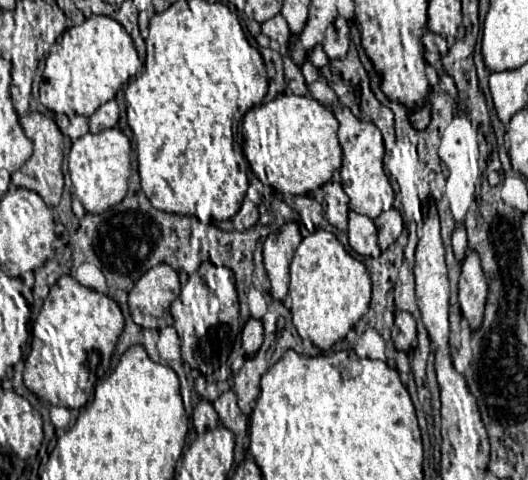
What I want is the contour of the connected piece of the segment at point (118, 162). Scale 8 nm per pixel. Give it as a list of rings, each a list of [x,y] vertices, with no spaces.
[[[118,127],[106,129],[96,135],[86,133],[72,143],[72,149],[68,153],[70,177],[76,189],[76,197],[88,213],[102,213],[124,199],[130,177],[130,153],[130,139]]]

